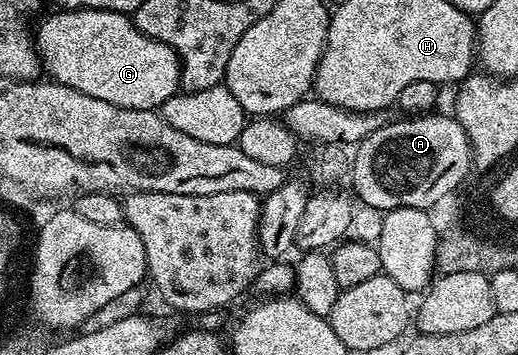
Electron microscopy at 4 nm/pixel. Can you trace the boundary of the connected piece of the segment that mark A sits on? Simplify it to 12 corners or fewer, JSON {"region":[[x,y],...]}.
{"region":[[450,114],[359,144],[351,182],[378,213],[428,209],[473,171]]}

